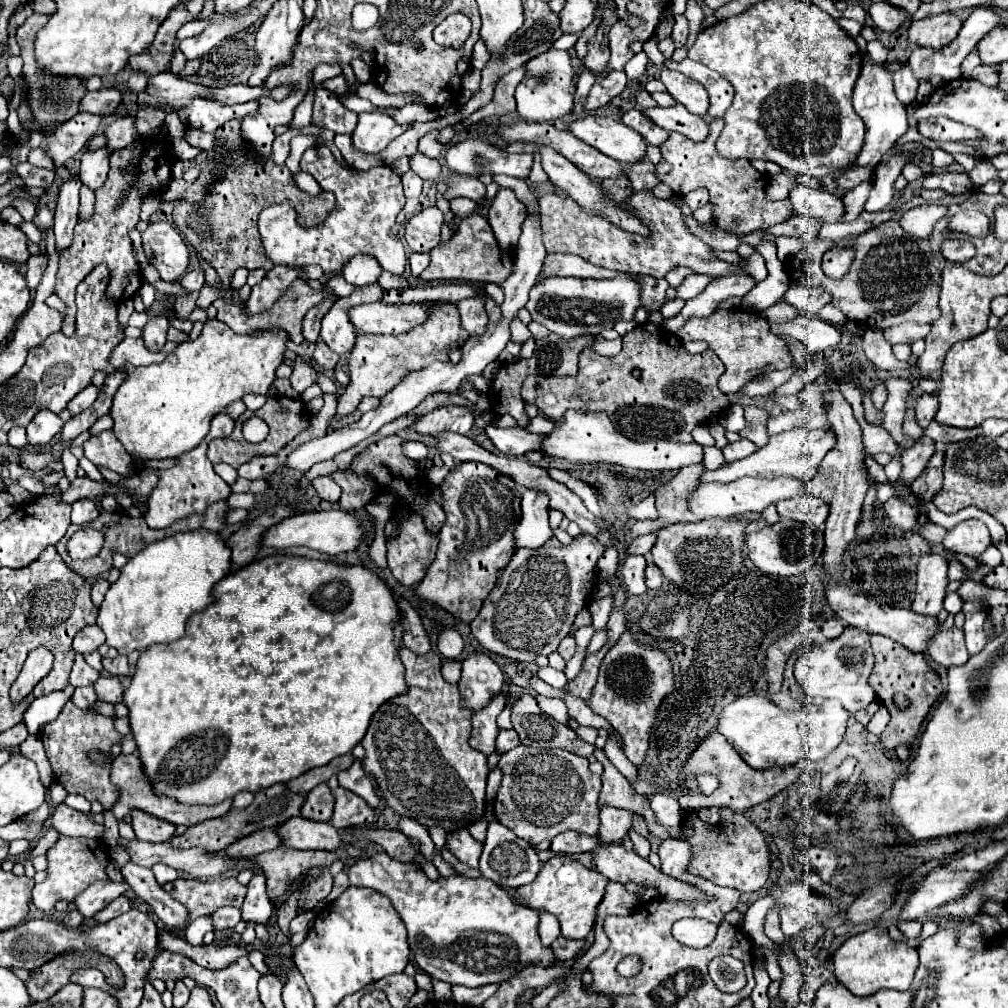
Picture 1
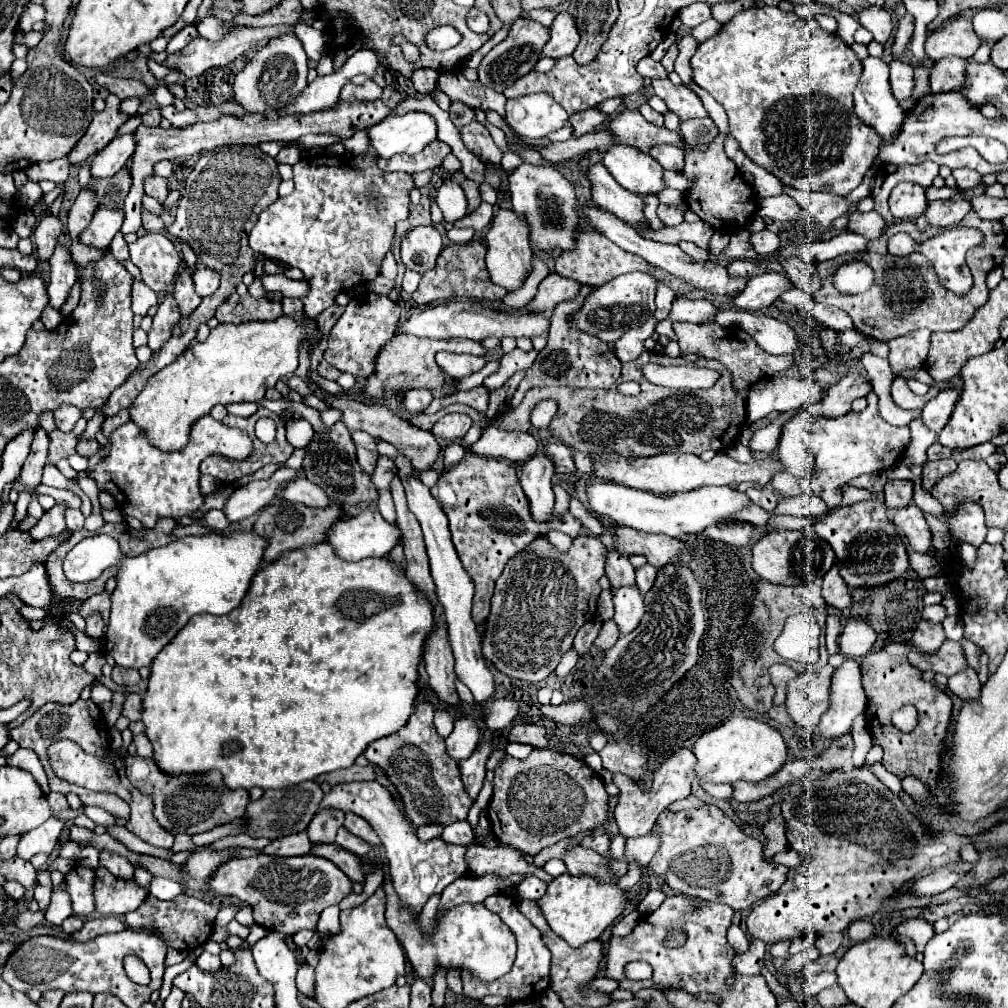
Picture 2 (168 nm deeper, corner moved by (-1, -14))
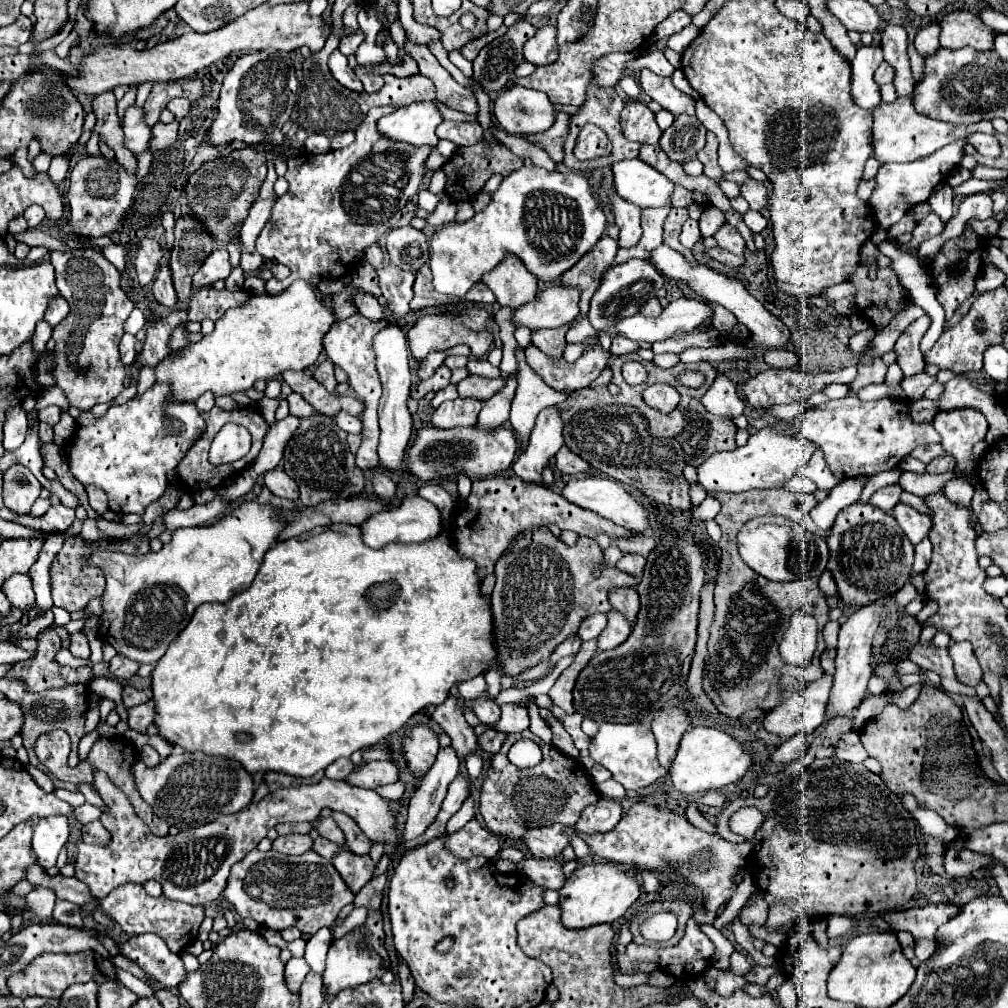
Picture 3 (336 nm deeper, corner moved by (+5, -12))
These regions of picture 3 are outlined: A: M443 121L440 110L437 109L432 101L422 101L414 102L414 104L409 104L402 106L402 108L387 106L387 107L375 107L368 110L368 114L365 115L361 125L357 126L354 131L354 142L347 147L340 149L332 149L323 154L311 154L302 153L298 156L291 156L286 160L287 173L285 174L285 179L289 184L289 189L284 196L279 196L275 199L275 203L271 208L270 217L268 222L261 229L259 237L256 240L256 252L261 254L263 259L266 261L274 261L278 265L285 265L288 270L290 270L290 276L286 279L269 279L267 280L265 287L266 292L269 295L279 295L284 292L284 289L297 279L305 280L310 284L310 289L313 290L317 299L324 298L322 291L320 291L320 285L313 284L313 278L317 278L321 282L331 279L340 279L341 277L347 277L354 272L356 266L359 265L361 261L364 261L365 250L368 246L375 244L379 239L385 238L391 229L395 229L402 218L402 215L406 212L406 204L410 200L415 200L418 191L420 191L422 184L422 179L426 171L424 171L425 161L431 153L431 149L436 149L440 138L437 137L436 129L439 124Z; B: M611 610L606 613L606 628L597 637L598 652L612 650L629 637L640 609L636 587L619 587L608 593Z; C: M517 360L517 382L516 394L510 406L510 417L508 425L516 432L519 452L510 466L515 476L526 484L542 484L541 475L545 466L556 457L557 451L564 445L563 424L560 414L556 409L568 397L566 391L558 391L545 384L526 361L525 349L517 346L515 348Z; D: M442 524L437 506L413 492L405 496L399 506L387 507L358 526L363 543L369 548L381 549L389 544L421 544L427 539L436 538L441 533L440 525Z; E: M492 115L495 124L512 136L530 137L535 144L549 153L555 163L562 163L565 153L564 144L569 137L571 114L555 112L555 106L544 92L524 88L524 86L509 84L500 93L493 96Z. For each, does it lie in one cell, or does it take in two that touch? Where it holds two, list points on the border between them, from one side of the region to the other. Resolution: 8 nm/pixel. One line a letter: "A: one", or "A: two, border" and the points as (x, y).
A: two, border (396, 107), (376, 123), (377, 131), (392, 141), (418, 146), (428, 145), (431, 148)
B: two, border (611, 607), (620, 612), (632, 624)
C: two, border (555, 406), (550, 405), (538, 415), (528, 435), (526, 445), (519, 451)
D: one
E: two, border (558, 113), (553, 123), (547, 129), (534, 133), (530, 137)

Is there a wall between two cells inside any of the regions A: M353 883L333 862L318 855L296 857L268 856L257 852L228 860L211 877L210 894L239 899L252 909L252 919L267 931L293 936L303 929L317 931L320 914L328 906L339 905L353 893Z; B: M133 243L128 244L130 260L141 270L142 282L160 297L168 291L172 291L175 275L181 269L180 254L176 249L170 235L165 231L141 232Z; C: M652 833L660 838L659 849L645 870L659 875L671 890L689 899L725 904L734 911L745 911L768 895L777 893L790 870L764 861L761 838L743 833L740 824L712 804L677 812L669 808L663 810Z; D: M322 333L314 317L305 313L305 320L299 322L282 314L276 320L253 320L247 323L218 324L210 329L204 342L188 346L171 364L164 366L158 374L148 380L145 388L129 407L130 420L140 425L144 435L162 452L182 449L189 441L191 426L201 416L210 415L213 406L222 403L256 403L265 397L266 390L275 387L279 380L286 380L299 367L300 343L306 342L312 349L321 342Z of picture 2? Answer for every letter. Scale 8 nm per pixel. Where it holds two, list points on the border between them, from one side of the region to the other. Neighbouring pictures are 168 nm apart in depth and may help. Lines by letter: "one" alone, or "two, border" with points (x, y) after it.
A: one
B: one
C: one
D: one

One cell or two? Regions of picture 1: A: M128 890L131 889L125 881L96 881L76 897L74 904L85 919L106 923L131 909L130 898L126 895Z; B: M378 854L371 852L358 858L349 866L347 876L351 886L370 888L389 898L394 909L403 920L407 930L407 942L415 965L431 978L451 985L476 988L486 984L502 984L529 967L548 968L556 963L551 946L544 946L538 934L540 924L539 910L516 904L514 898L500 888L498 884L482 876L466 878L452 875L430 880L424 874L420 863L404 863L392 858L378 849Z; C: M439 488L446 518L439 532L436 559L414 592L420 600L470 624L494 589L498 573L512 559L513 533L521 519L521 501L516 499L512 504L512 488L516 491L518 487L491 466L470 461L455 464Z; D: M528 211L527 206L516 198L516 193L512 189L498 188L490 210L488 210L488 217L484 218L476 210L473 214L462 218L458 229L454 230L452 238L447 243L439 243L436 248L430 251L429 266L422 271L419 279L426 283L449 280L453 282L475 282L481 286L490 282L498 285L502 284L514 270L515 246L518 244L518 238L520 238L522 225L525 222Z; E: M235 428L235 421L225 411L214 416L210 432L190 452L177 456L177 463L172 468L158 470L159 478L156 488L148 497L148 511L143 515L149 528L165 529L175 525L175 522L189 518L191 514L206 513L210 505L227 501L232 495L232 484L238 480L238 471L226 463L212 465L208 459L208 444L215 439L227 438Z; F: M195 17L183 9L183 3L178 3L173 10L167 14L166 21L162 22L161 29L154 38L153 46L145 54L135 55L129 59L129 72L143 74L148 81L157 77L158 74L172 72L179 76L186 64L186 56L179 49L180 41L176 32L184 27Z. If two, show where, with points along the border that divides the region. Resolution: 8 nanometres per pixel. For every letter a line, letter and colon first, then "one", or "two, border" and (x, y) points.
A: two, border (125, 893), (121, 893), (93, 917)
B: one
C: one
D: two, border (487, 217), (497, 242), (501, 246), (514, 247)
E: two, border (214, 465), (213, 469), (231, 486)
F: two, border (178, 39), (175, 42), (176, 47), (169, 66), (170, 71)

